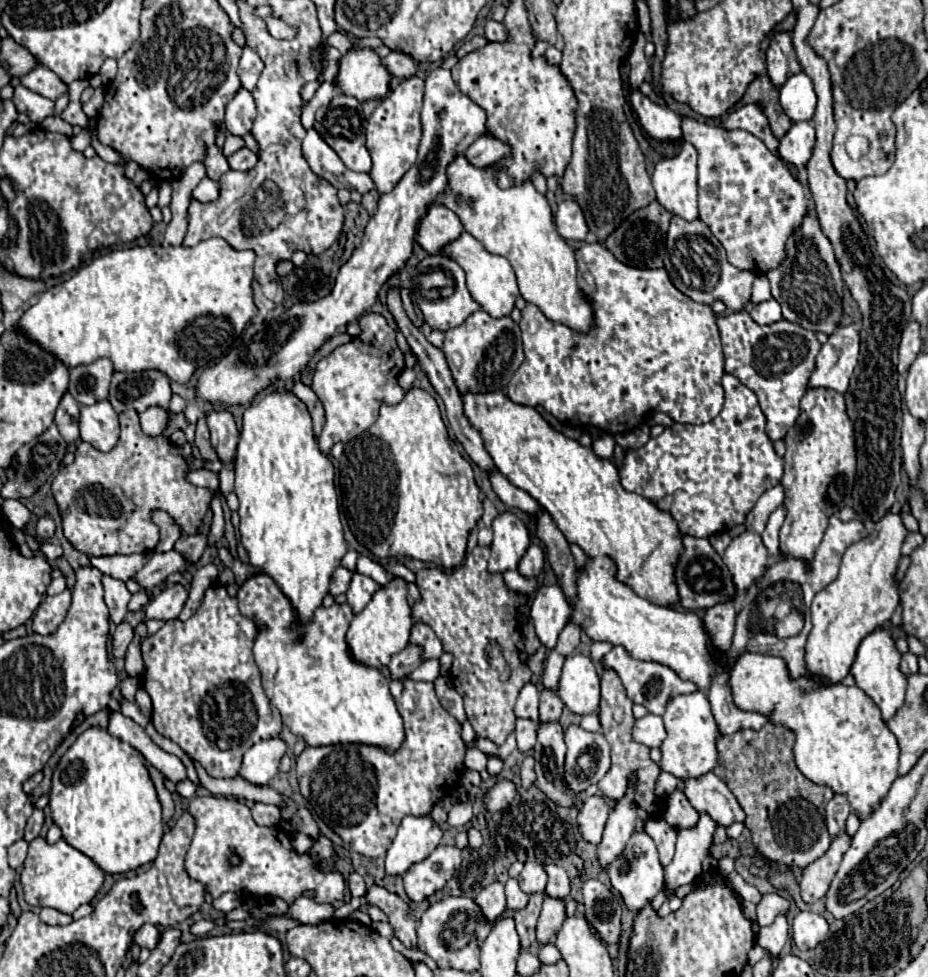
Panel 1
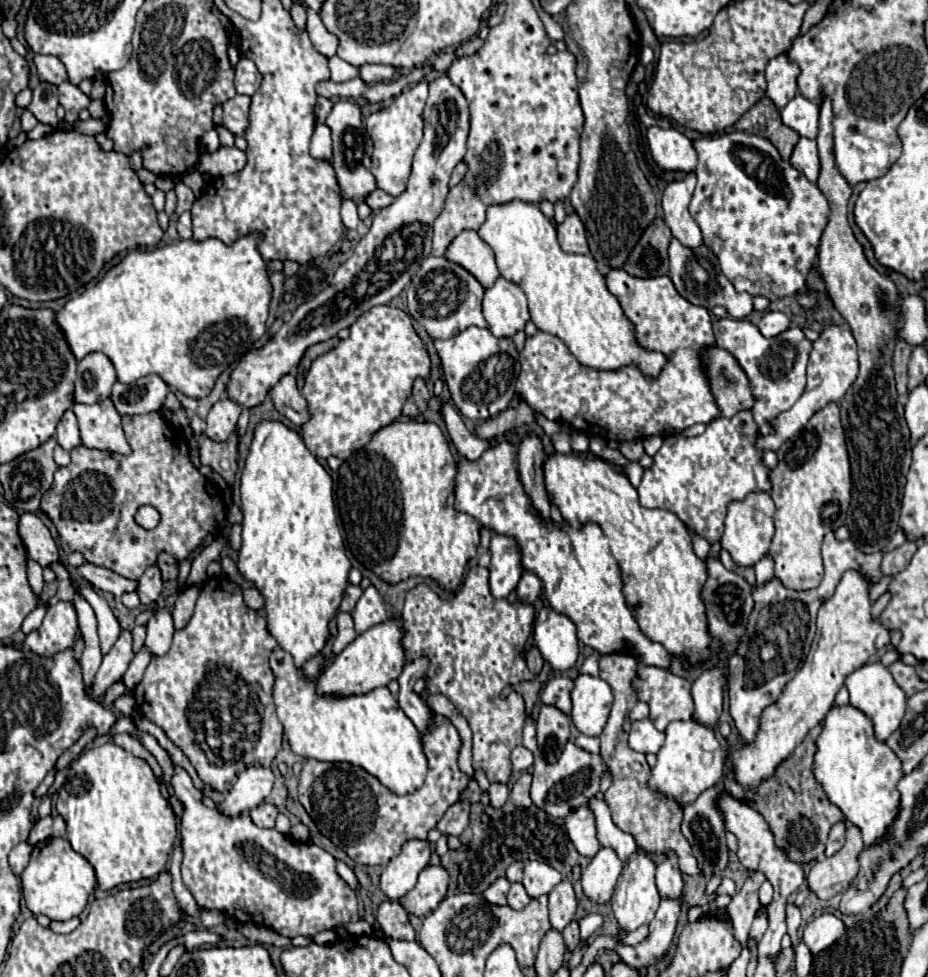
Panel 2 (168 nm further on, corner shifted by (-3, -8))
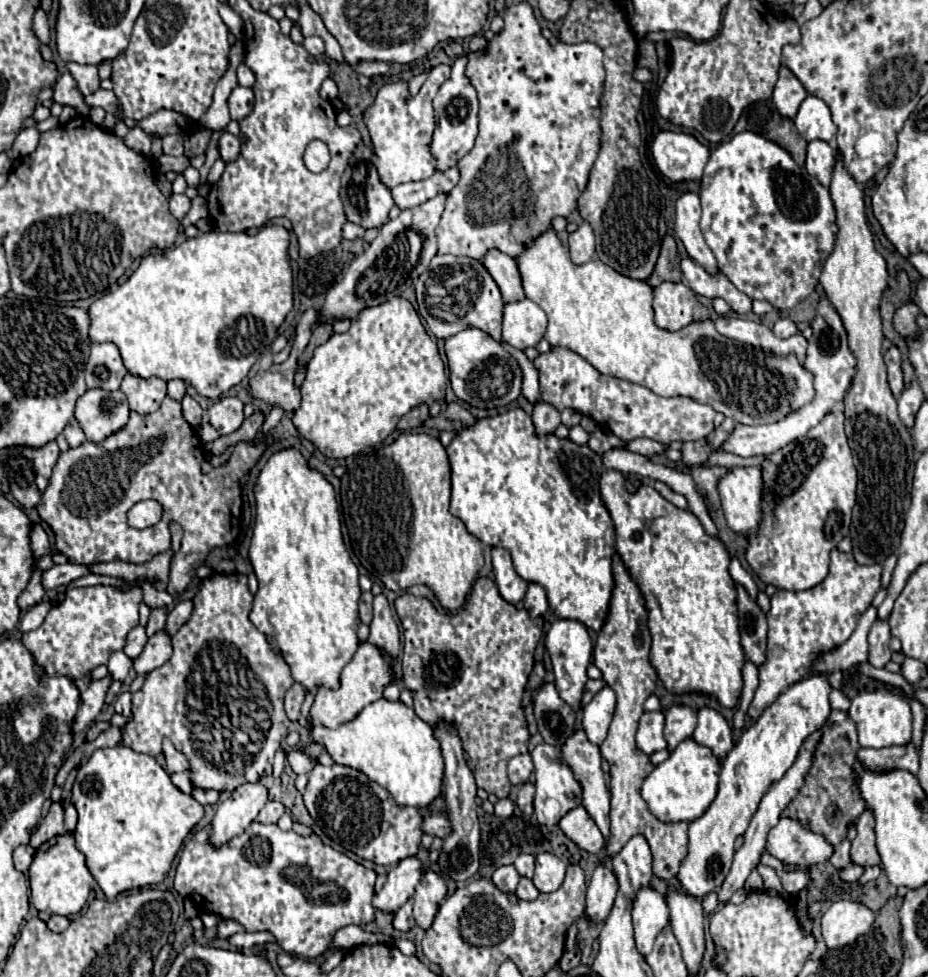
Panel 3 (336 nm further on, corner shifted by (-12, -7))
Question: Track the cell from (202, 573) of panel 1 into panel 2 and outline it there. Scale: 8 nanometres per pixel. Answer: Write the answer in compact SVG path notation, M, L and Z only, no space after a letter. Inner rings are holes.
M195 585L195 587L185 589L185 591L177 597L177 601L175 601L175 605L173 605L173 611L171 611L175 629L183 629L183 627L189 623L189 617L193 615L193 605L195 605L195 601L197 601L197 593L199 593L199 587Z

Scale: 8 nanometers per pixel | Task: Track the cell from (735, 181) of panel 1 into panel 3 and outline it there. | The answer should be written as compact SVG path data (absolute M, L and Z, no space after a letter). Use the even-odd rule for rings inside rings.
M756 132L734 134L730 140L712 148L702 176L700 202L700 228L706 244L714 252L720 272L724 272L740 292L752 300L770 302L778 310L790 310L812 294L818 286L822 264L834 250L838 234L836 210L830 190L800 168L790 152Z

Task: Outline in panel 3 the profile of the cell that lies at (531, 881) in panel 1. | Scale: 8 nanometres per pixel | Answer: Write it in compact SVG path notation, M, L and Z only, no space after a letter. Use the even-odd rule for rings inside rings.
M548 852L536 856L534 886L540 892L556 892L564 880L564 874L566 874L566 864L560 858Z

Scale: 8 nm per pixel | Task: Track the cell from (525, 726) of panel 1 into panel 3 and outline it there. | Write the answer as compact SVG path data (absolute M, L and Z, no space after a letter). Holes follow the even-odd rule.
M518 754L508 762L508 776L512 784L524 784L532 772L534 772L534 764L528 754Z

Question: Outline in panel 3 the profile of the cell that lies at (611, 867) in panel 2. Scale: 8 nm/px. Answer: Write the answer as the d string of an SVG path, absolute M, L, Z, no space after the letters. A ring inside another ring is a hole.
M602 862L596 866L586 894L586 916L592 922L602 922L608 918L614 898L618 892L618 878L610 864Z

